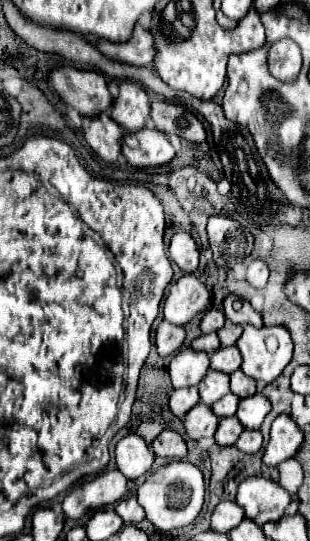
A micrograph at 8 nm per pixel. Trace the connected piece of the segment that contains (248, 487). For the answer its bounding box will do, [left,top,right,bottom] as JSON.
[236,477,292,525]

